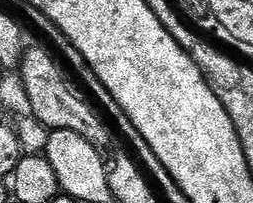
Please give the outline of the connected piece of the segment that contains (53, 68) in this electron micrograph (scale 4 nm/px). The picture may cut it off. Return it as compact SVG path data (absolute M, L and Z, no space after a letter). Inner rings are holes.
M31 46L22 57L20 76L22 75L22 87L26 90L26 99L30 102L31 109L34 110L31 111L33 118L37 119L43 128L50 131L80 133L80 137L84 137L84 141L88 141L88 145L92 145L92 149L103 153L109 152L111 128L108 126L107 120L101 114L98 116L90 108L91 100L85 94L82 96L70 84L71 76L64 70L63 64L59 63L42 47Z

